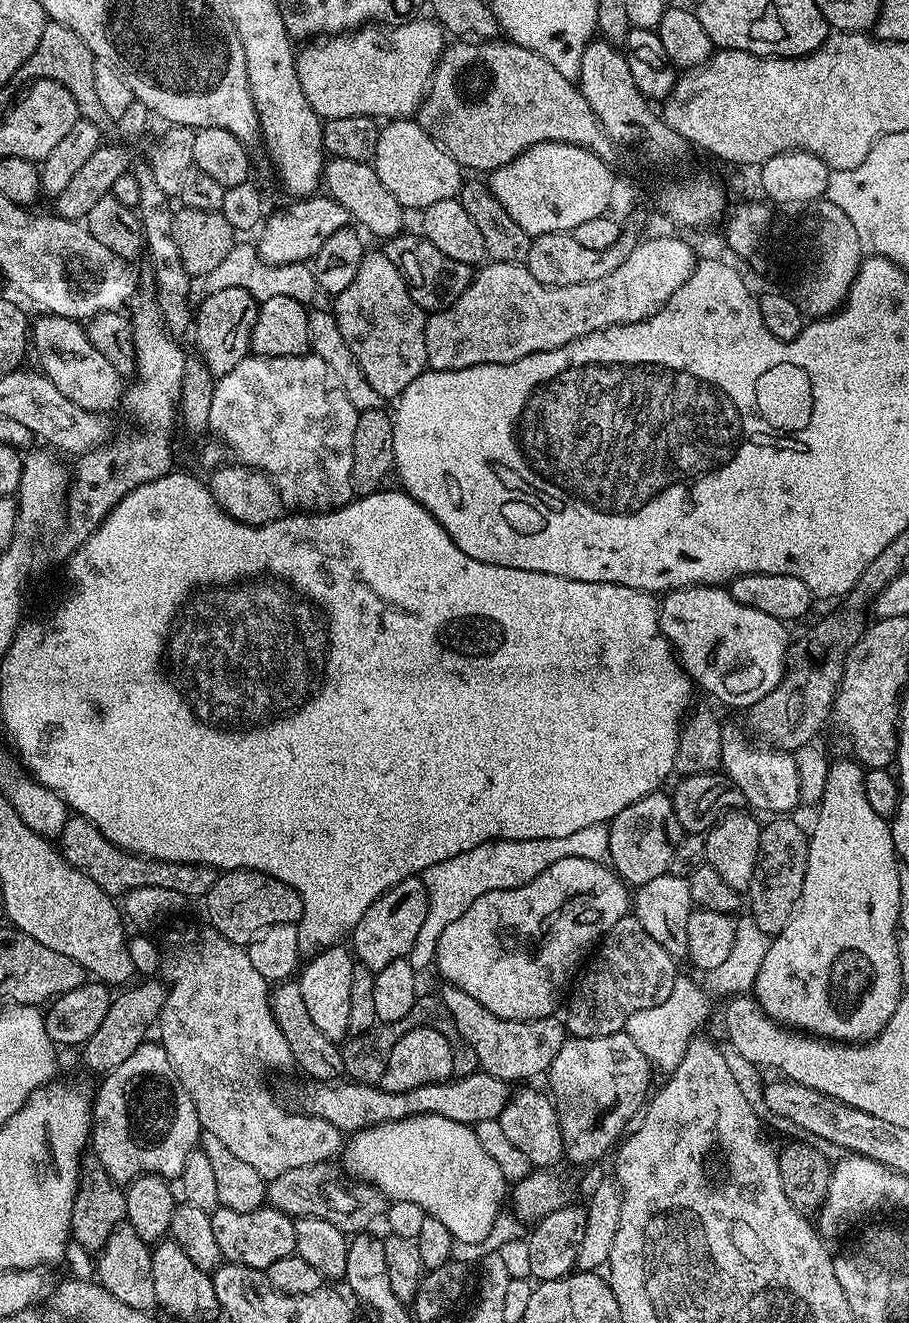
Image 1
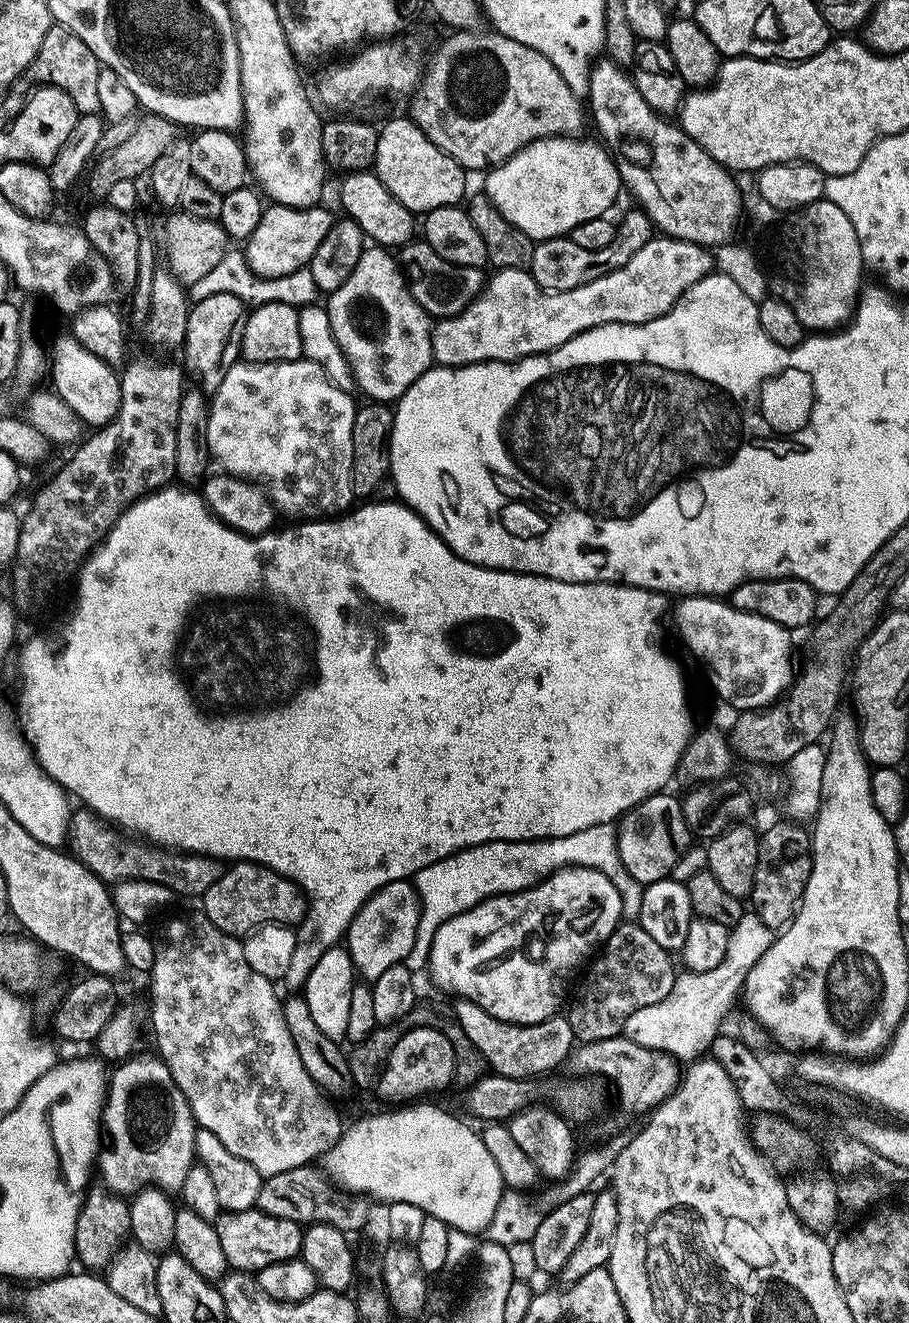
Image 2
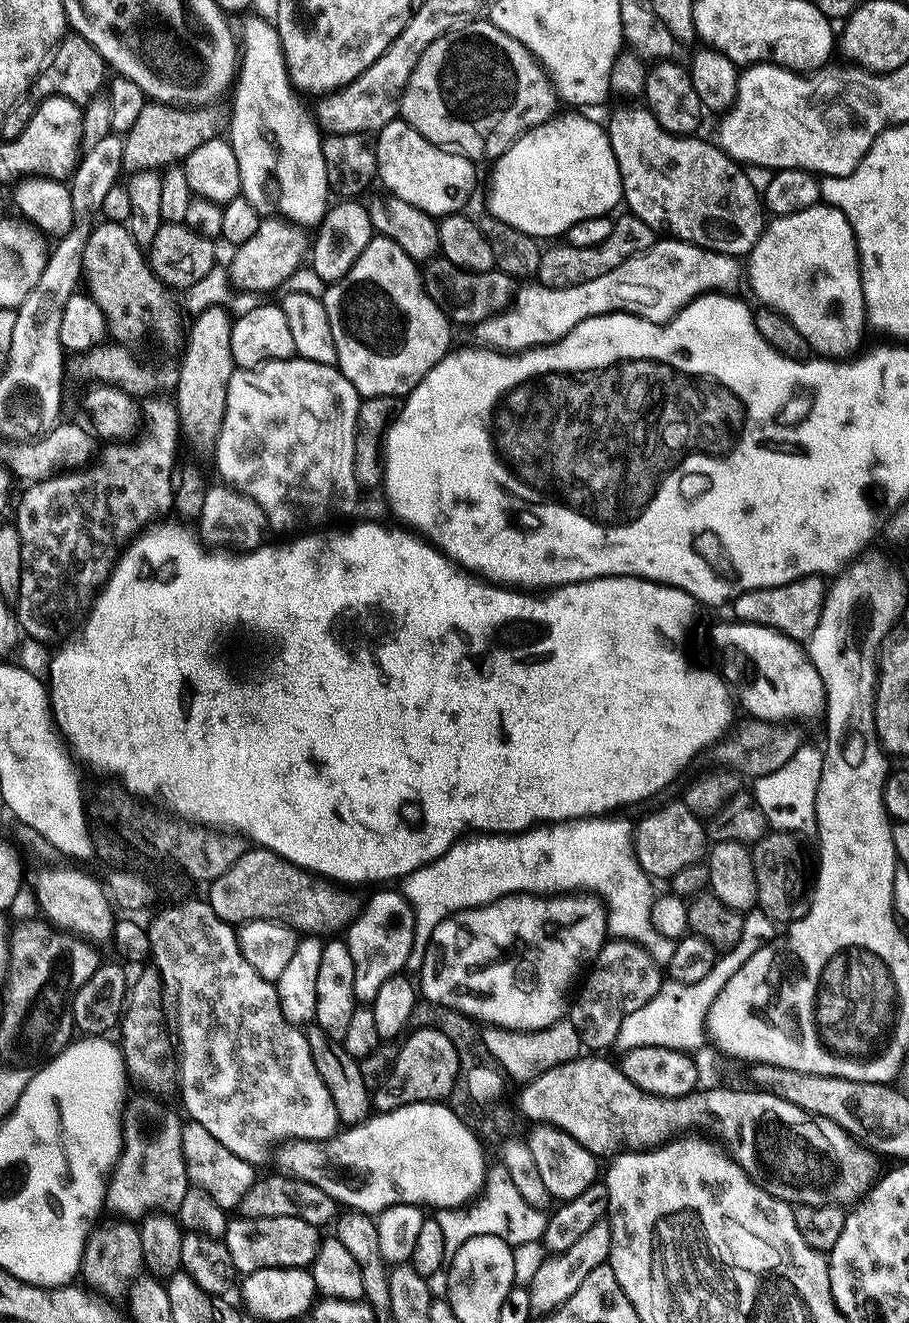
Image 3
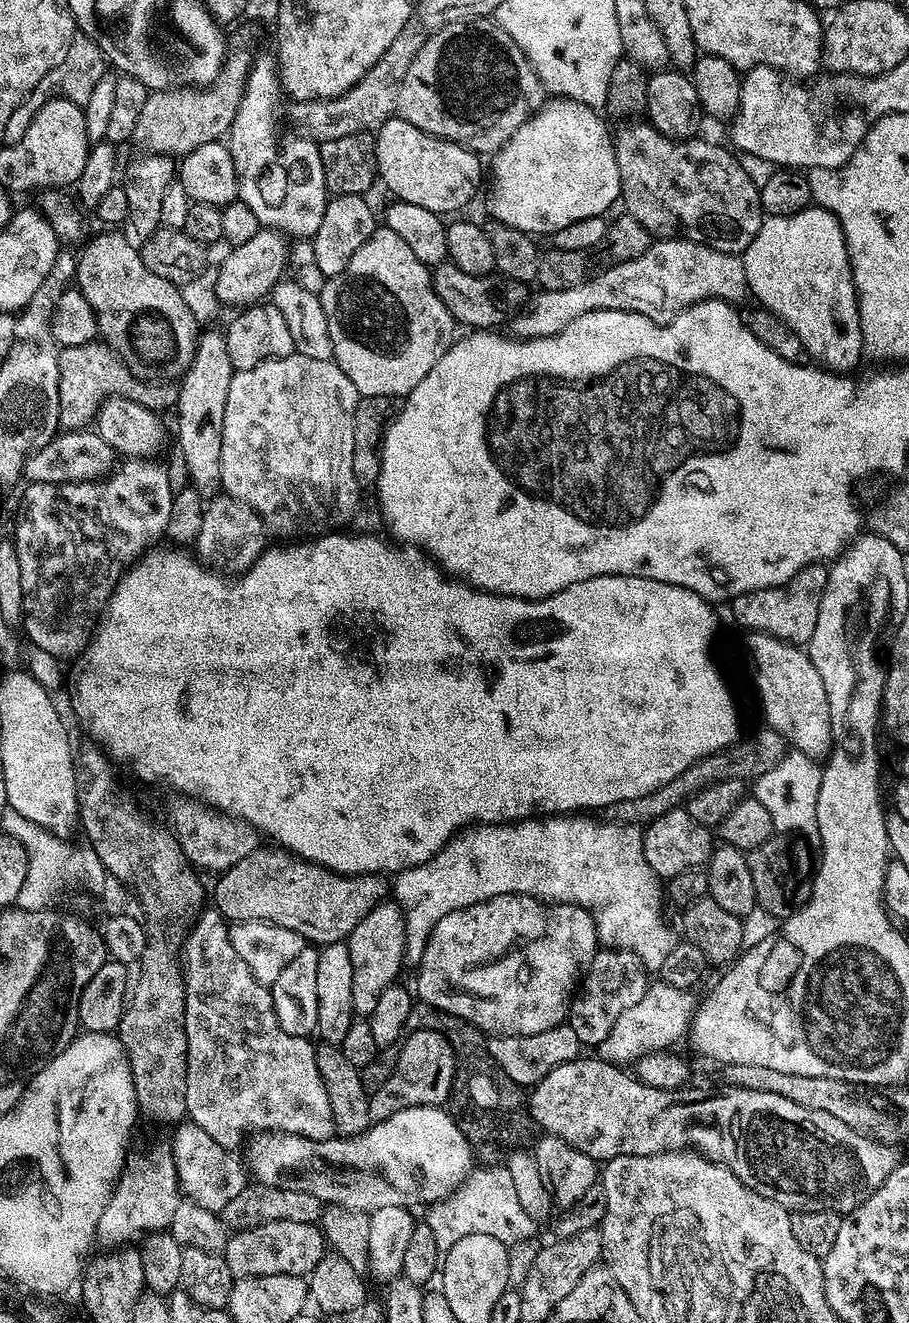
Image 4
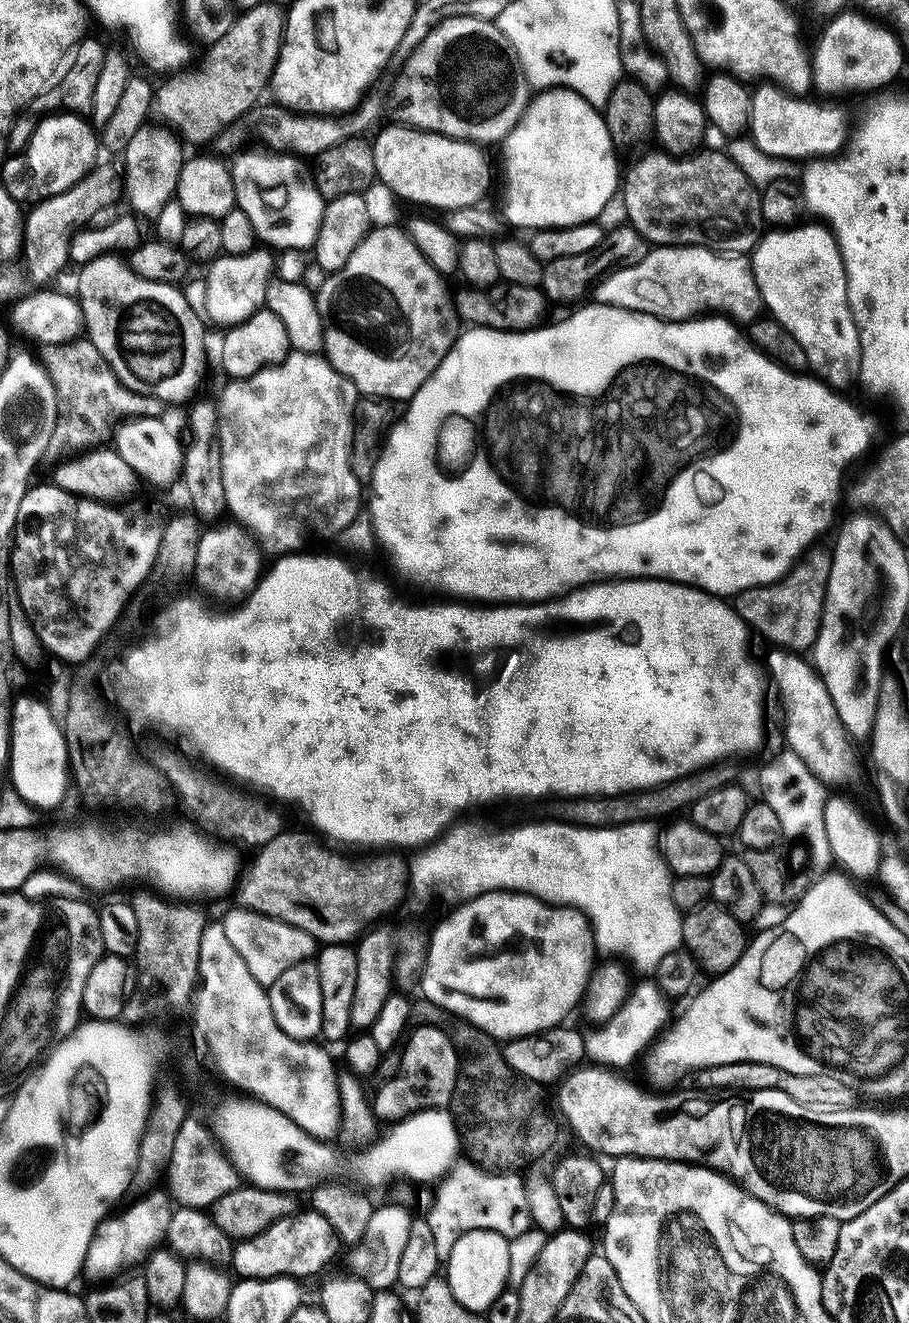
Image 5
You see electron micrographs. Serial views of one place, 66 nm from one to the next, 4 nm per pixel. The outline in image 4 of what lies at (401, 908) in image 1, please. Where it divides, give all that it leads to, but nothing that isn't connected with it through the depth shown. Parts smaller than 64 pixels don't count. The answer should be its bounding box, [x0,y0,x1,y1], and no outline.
[347,902,406,1018]

